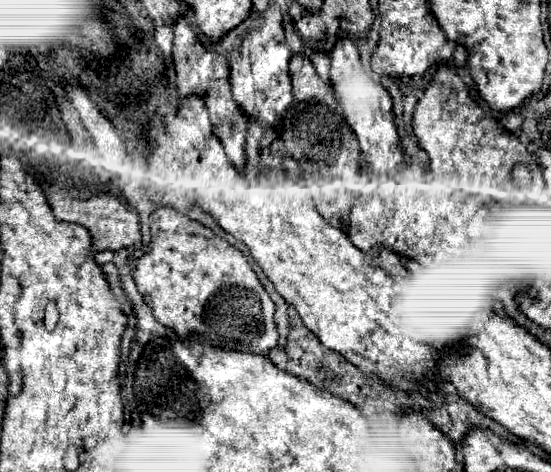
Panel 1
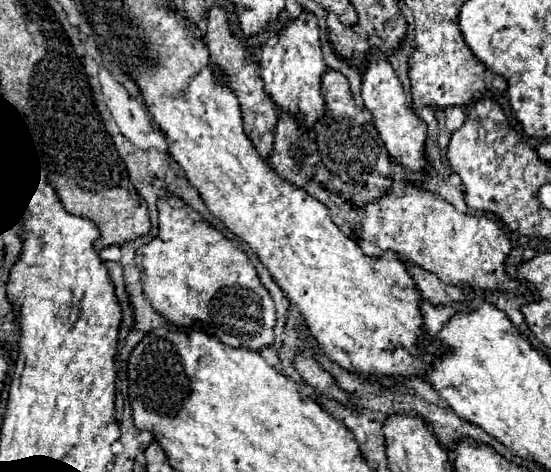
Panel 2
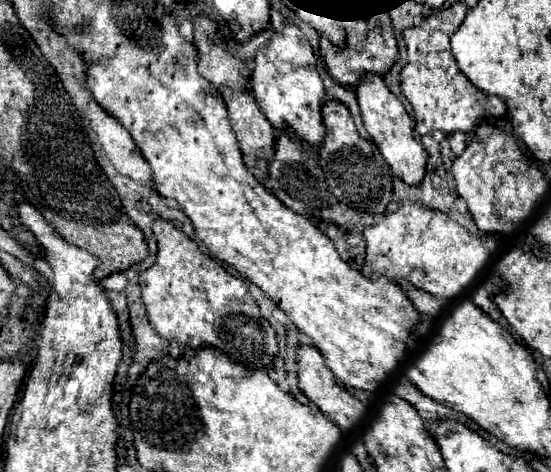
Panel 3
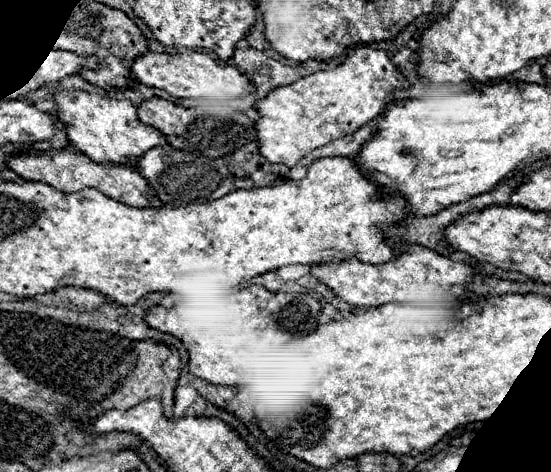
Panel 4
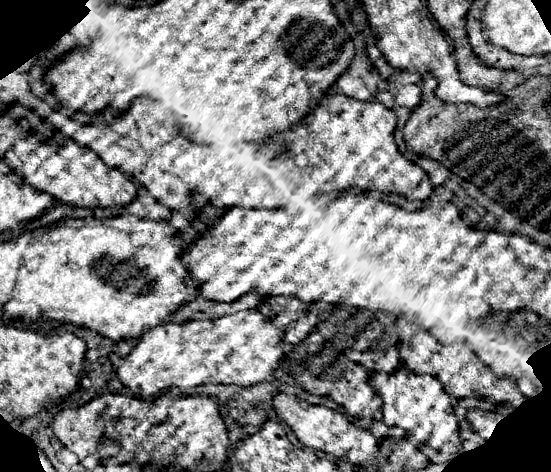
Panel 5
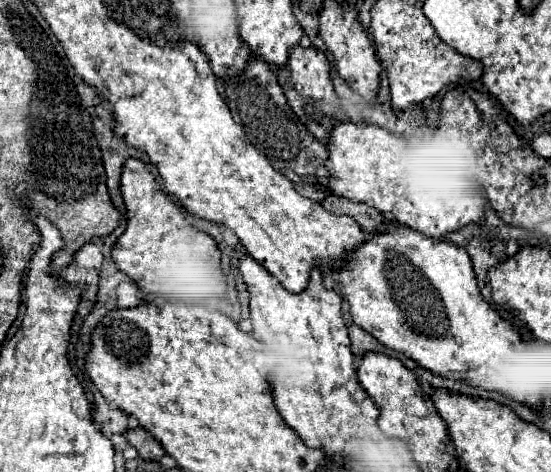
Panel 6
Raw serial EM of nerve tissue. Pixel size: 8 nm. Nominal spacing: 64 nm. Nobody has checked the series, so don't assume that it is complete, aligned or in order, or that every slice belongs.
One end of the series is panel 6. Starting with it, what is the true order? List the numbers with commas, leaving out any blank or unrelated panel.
6, 5, 4, 3, 2, 1

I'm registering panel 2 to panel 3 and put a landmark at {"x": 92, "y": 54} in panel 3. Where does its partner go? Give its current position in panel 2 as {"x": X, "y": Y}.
{"x": 109, "y": 18}

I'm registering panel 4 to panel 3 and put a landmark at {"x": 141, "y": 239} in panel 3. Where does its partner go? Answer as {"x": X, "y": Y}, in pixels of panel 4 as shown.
{"x": 162, "y": 345}

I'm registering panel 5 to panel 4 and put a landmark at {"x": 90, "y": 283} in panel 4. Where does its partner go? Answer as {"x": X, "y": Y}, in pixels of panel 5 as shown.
{"x": 460, "y": 236}

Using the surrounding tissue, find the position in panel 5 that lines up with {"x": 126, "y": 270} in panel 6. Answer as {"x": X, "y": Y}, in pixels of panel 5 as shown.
{"x": 370, "y": 105}

